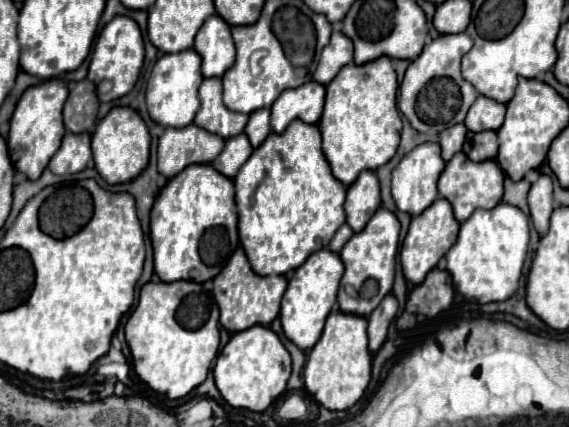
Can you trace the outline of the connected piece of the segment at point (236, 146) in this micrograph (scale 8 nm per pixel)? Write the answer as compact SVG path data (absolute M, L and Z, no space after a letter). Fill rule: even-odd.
M237 134L237 136L225 140L223 152L211 162L211 166L215 170L219 170L223 176L233 178L235 172L247 162L247 156L251 156L251 152L253 152L253 146L251 146L247 134Z

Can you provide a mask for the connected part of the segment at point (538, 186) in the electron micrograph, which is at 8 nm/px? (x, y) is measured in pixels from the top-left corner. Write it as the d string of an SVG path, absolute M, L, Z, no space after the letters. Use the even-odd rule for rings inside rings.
M541 174L539 180L531 186L527 202L529 202L533 226L543 236L549 228L549 216L553 212L553 184L547 174Z

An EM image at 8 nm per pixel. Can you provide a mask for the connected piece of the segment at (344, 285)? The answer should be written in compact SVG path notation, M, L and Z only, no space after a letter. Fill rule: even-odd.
M379 208L373 218L367 222L367 226L361 232L355 232L349 242L341 250L341 260L345 264L345 274L341 278L341 288L339 288L339 306L341 312L355 312L359 316L369 316L377 304L391 292L393 286L393 276L395 276L395 258L397 258L397 248L399 248L399 220L397 216L387 210ZM367 278L375 278L379 282L379 294L371 300L363 300L359 296L359 288Z

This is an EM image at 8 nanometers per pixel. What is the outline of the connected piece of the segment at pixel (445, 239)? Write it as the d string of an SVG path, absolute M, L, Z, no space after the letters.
M445 198L435 200L425 212L415 216L411 220L409 232L407 232L403 246L401 246L401 266L403 266L405 278L411 284L421 284L425 280L427 272L431 268L435 268L439 264L439 260L445 256L445 252L455 244L457 232L459 232L459 222L453 214L451 204Z

